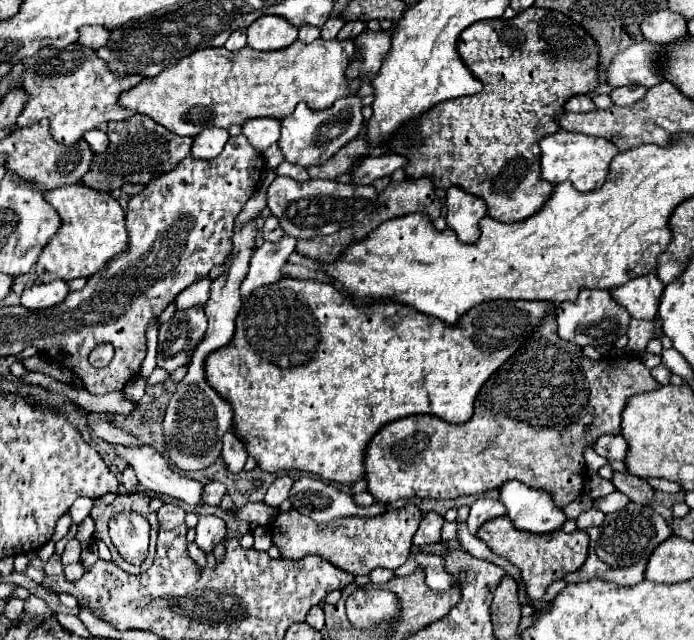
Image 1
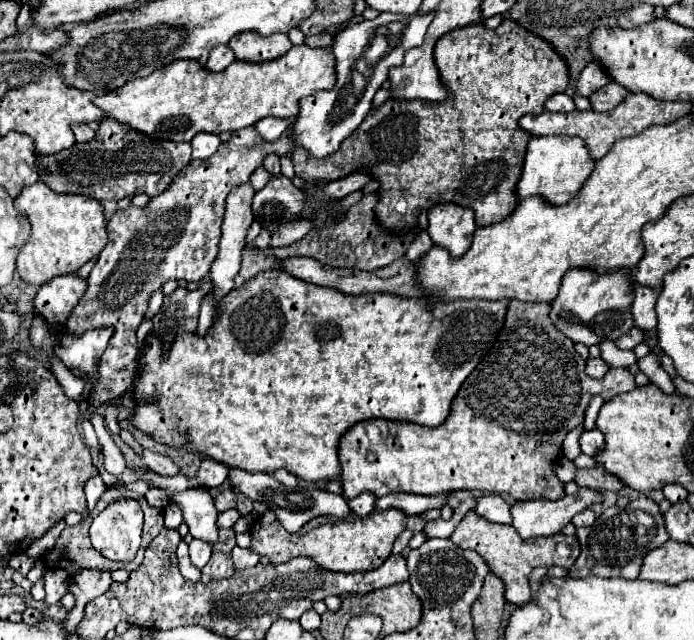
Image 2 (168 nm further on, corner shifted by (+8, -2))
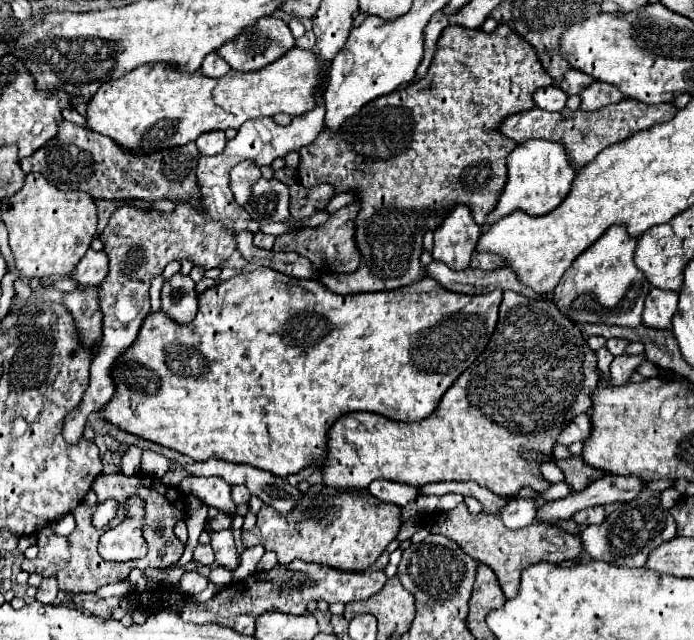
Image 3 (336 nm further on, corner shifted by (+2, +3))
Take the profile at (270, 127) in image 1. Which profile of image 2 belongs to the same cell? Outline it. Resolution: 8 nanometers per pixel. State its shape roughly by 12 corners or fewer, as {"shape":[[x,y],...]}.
{"shape":[[267,116],[255,124],[267,142],[287,130],[287,120]]}

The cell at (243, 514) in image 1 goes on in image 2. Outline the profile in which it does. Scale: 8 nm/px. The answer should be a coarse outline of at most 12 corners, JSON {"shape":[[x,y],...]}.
{"shape":[[237,510],[219,512],[217,526],[231,528],[239,520]]}

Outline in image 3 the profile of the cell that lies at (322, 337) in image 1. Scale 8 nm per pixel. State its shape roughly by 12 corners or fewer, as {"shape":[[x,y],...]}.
{"shape":[[253,269],[149,313],[109,423],[193,461],[325,465],[427,419],[503,291]]}

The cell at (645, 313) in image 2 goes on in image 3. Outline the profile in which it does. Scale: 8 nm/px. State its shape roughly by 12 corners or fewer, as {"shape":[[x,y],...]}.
{"shape":[[651,289],[643,323],[669,329],[677,291]]}

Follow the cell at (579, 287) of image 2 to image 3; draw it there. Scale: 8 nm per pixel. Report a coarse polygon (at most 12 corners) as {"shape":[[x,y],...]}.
{"shape":[[621,225],[585,249],[553,303],[577,325],[641,325],[651,289]]}

